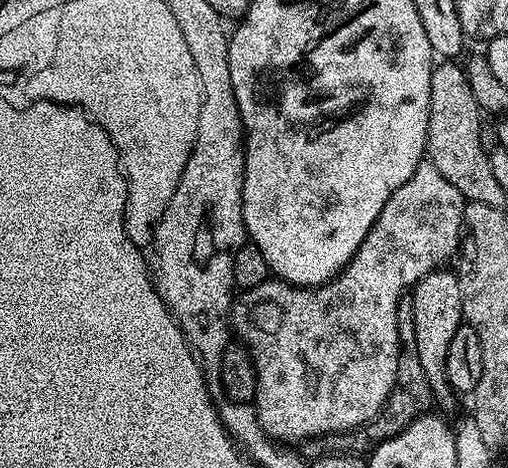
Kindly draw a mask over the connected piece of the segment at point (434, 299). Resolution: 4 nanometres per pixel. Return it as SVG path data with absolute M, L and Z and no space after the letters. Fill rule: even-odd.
M438 269L427 273L411 289L411 326L415 329L415 349L419 353L419 365L423 365L423 373L427 373L427 381L431 385L431 393L438 404L449 407L455 400L453 386L447 381L447 348L455 337L455 329L463 325L461 306L461 280L456 270Z

